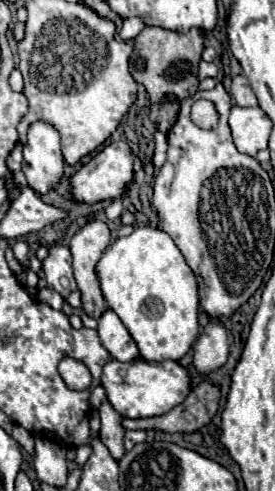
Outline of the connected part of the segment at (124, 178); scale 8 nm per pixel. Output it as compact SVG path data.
M113 141L69 179L69 191L77 203L85 203L89 199L89 205L93 205L99 201L117 199L123 193L125 183L129 183L131 179L133 179L133 153L125 141Z

